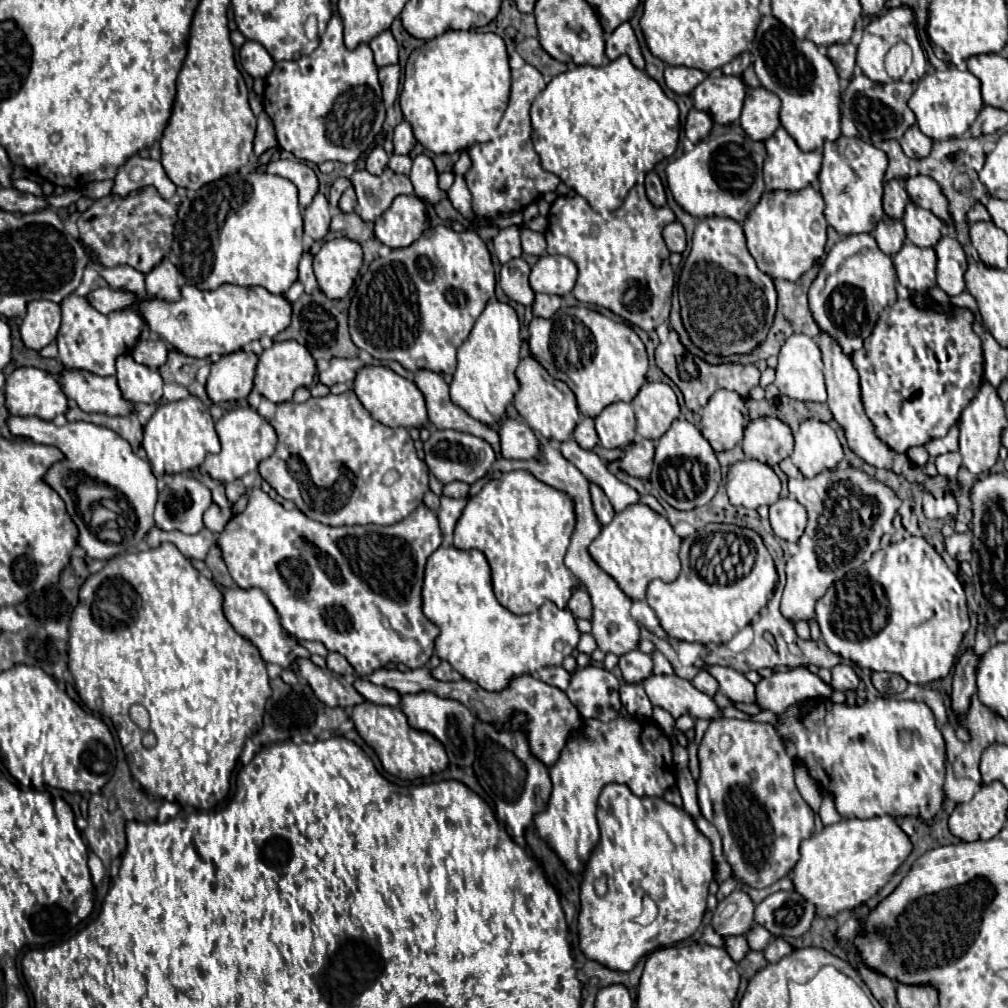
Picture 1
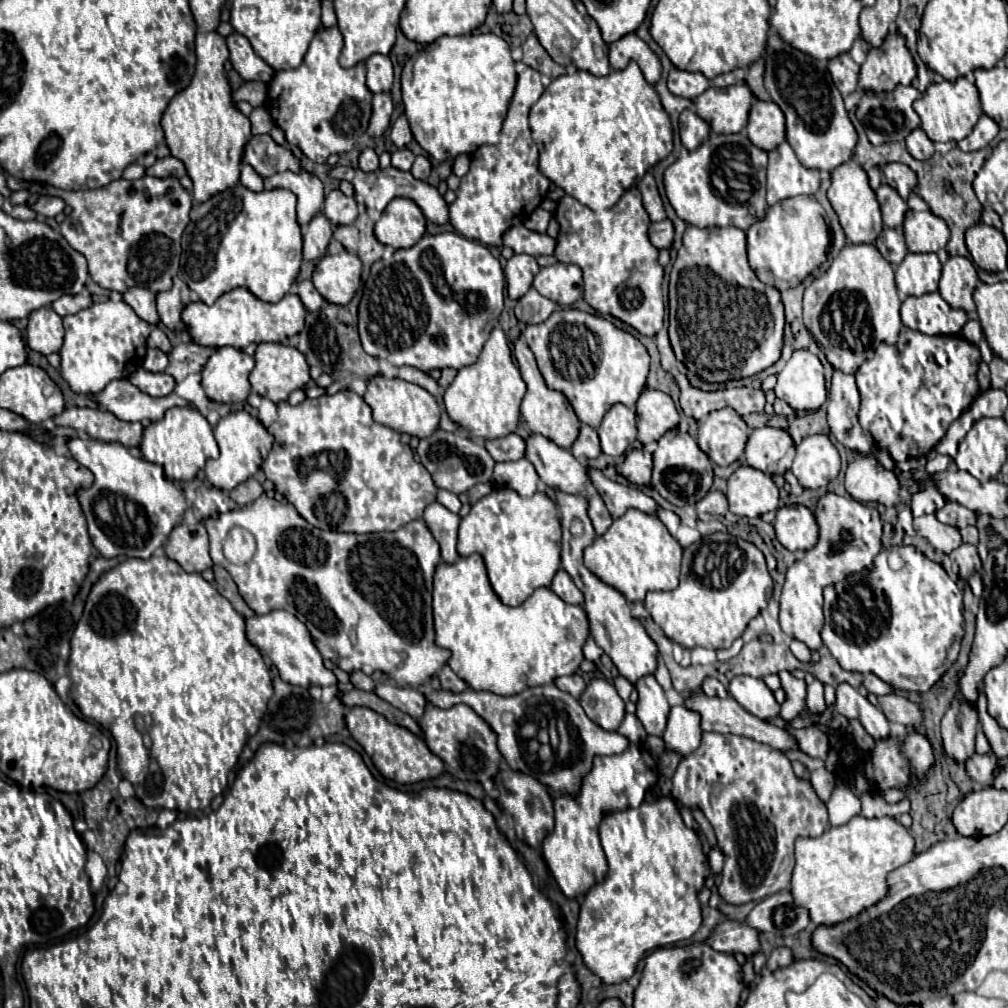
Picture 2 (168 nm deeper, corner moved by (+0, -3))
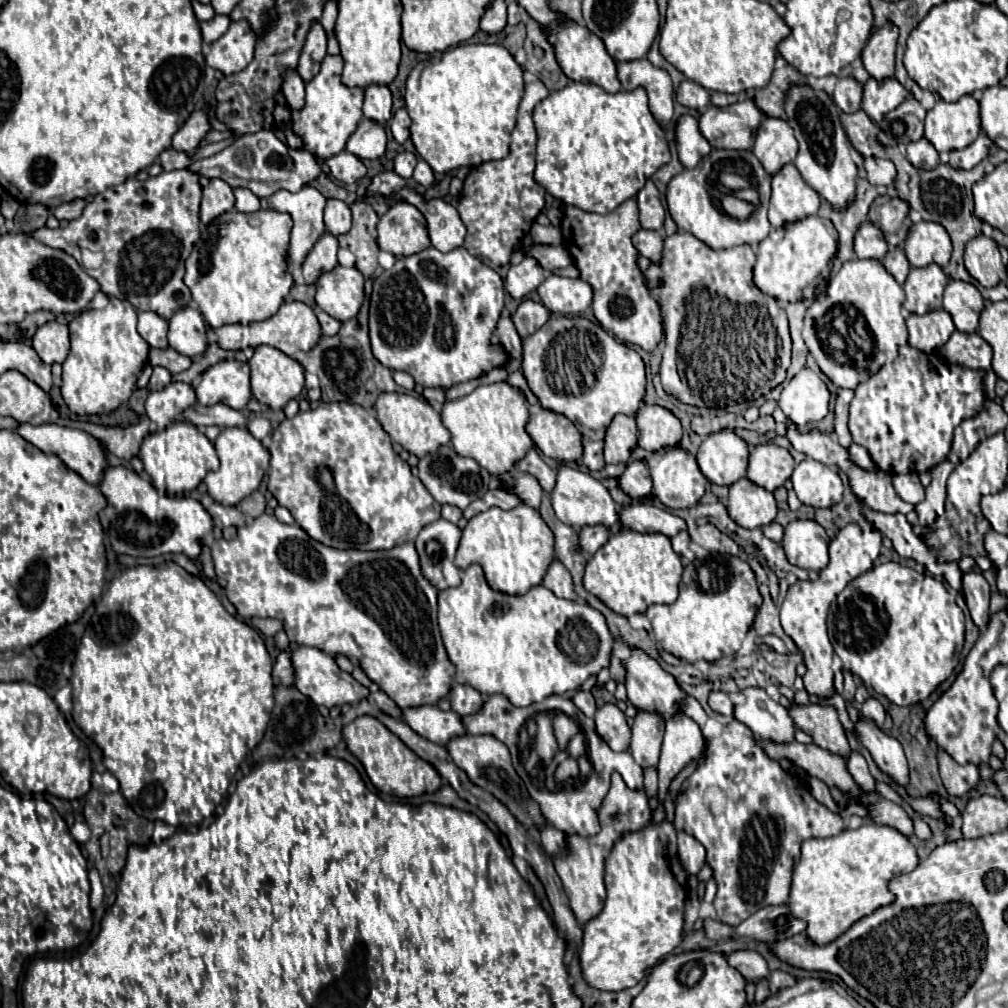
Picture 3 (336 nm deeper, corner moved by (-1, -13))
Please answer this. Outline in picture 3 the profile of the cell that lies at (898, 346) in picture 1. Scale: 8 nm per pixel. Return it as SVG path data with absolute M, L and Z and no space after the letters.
M906 345L894 363L856 387L850 403L850 433L868 449L884 473L924 473L946 461L954 427L974 417L984 405L984 371L950 365L938 355L926 355Z

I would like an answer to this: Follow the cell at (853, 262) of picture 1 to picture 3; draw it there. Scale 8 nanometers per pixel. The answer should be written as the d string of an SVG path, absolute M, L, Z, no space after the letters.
M852 259L842 265L830 279L826 291L806 309L802 337L822 373L836 387L856 389L860 381L866 381L884 363L898 357L898 349L908 339L900 313L902 301L902 285L894 281L880 261Z

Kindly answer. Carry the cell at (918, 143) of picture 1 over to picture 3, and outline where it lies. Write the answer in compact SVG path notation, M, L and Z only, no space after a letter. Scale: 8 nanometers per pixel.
M920 139L907 145L907 159L918 169L934 169L938 165L938 151L930 145L928 139Z

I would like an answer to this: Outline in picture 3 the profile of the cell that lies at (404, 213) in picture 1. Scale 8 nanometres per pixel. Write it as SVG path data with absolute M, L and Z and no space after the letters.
M410 203L392 205L378 221L378 247L396 257L410 257L428 249L424 215Z

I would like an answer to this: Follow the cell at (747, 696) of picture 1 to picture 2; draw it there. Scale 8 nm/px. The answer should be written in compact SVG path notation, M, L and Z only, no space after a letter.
M737 675L729 683L729 695L751 715L759 719L773 719L779 715L779 703L773 691L763 683L763 679L755 679L749 675Z

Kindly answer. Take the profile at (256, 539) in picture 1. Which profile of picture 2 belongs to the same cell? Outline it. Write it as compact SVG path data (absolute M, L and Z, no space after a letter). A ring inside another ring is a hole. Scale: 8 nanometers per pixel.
M261 495L261 499L255 499L249 507L207 519L205 527L211 541L213 563L229 571L243 601L257 615L265 615L275 609L293 613L301 623L307 625L321 655L335 661L343 671L363 671L365 675L381 671L399 687L419 687L437 675L437 671L449 661L449 651L435 645L431 613L433 573L441 561L441 555L423 521L411 521L391 533L355 535L319 531L311 527L293 505L283 505L267 495ZM237 525L251 531L257 541L257 551L247 565L229 563L221 551L225 533Z

